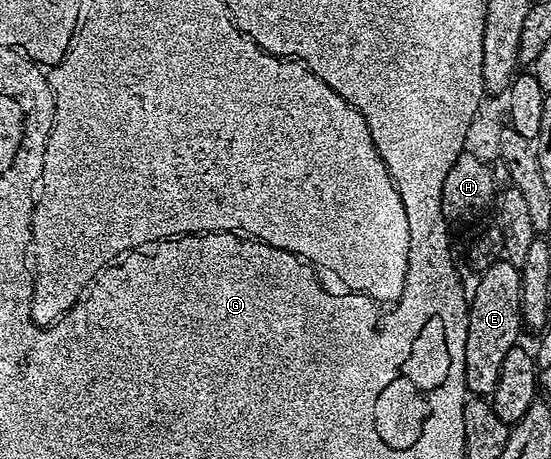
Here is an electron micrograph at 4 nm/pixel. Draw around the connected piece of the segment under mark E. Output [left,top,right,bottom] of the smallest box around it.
[464,260,522,396]

